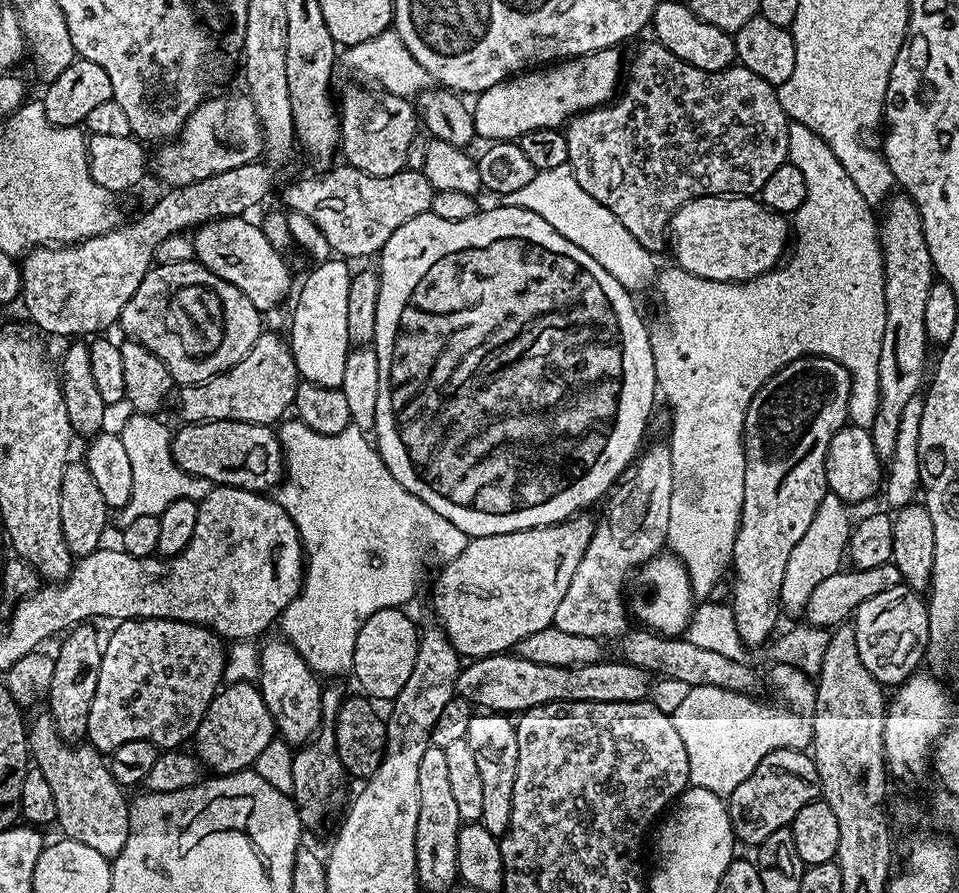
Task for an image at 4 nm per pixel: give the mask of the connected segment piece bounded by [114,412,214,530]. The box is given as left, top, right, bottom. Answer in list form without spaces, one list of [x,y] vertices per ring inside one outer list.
[[[129,413],[118,435],[129,456],[133,471],[133,489],[127,505],[117,509],[114,524],[123,530],[137,518],[160,516],[170,503],[178,500],[202,501],[214,487],[208,479],[190,476],[173,460],[172,430],[153,413]]]

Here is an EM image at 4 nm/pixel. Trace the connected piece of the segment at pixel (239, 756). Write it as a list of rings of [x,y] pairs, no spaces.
[[[252,682],[228,684],[217,691],[198,726],[194,737],[194,755],[205,769],[213,768],[213,773],[229,776],[251,769],[258,754],[273,744],[277,736],[276,723],[270,710],[266,710],[259,687]]]

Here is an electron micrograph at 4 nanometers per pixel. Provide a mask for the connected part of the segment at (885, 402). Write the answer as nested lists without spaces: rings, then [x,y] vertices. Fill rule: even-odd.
[[[896,194],[883,205],[882,211],[884,211],[884,217],[881,215],[878,220],[878,239],[884,254],[886,330],[882,334],[882,350],[878,354],[878,390],[880,391],[878,414],[874,414],[874,422],[870,431],[876,453],[882,458],[891,458],[898,438],[898,422],[904,420],[904,408],[911,400],[917,399],[918,393],[926,380],[924,363],[928,360],[930,344],[926,334],[925,311],[926,298],[930,295],[934,273],[930,250],[924,241],[922,218],[918,214],[916,203],[907,194]]]

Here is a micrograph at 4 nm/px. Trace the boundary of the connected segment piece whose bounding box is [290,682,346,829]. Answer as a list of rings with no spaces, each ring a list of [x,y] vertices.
[[[332,682],[322,691],[322,710],[320,711],[320,729],[312,736],[306,744],[299,745],[293,751],[292,761],[294,762],[293,777],[294,790],[290,794],[296,801],[296,808],[300,812],[300,822],[305,829],[316,828],[324,820],[324,815],[335,806],[340,800],[340,787],[346,781],[346,773],[340,756],[336,753],[334,742],[334,730],[340,704],[345,698],[346,689],[340,682]]]

